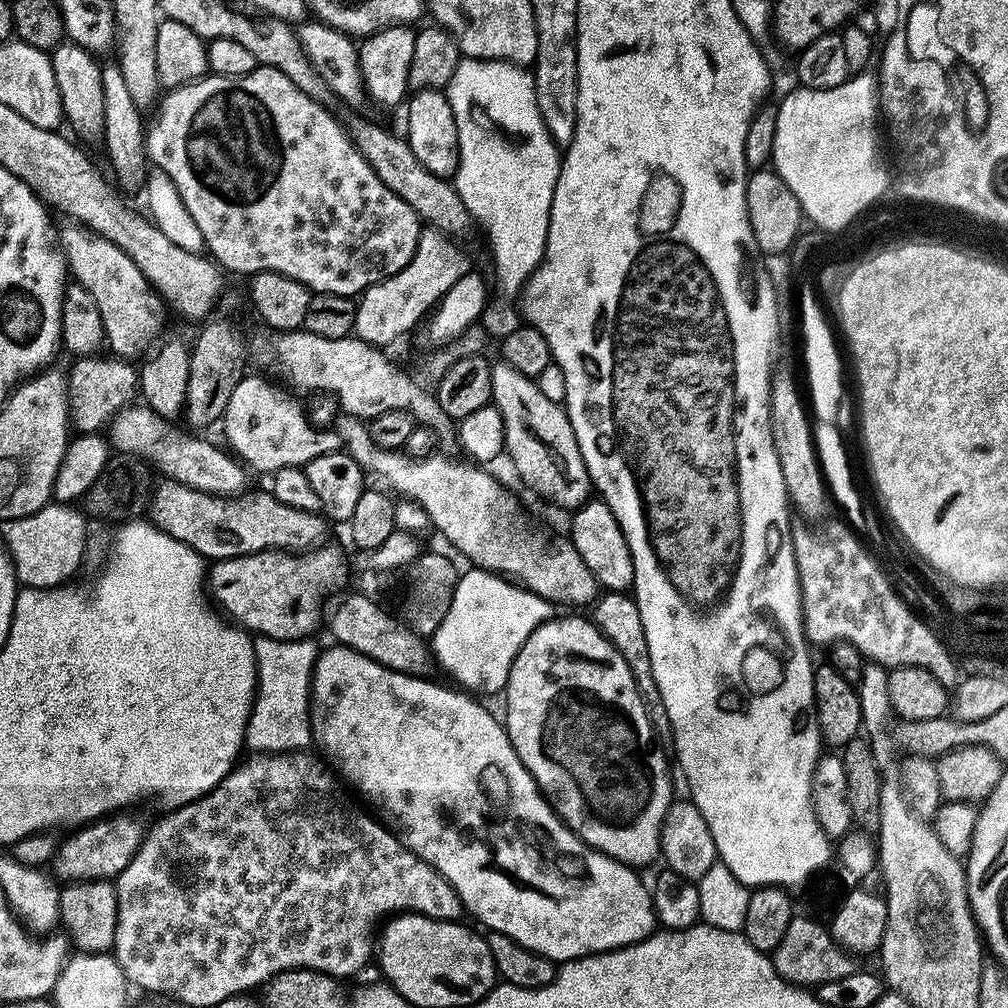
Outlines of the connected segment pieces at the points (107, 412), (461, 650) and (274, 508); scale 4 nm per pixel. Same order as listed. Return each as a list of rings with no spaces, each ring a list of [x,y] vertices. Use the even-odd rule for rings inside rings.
[[[116,356],[102,357],[85,357],[75,361],[72,372],[68,374],[70,420],[75,431],[81,435],[101,433],[113,417],[124,408],[131,407],[135,403],[134,398],[139,395],[137,367]]]
[[[471,567],[463,571],[458,579],[450,610],[430,638],[430,650],[435,663],[439,664],[459,683],[459,687],[474,694],[505,693],[508,688],[509,676],[513,663],[517,660],[522,646],[541,627],[555,617],[555,607],[528,589],[508,581],[497,573],[488,572],[483,568]]]
[[[164,482],[152,496],[150,520],[161,532],[194,549],[208,562],[233,560],[259,552],[303,554],[327,541],[324,539],[328,536],[330,524],[320,512],[282,506],[282,502],[278,502],[268,490],[251,492],[239,498],[225,498],[175,482]]]

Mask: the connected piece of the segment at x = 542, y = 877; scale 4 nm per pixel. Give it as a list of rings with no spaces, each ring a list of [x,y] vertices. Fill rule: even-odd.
[[[332,646],[329,652],[321,651],[312,672],[312,739],[315,747],[321,748],[319,751],[327,757],[331,767],[353,789],[356,787],[362,795],[368,796],[369,802],[374,807],[381,808],[388,815],[387,823],[399,829],[405,846],[414,854],[418,854],[418,858],[434,866],[434,870],[438,870],[438,874],[442,874],[442,878],[446,878],[450,886],[454,886],[467,915],[469,912],[470,915],[477,916],[485,924],[488,932],[506,934],[514,938],[514,942],[526,946],[526,950],[534,950],[548,960],[557,962],[584,960],[587,956],[620,952],[624,948],[633,948],[635,944],[650,939],[657,931],[658,921],[656,908],[652,904],[652,893],[649,885],[646,886],[640,881],[641,873],[606,854],[595,852],[589,844],[582,842],[572,833],[572,829],[557,816],[548,802],[548,797],[541,792],[535,778],[528,773],[526,766],[520,761],[520,756],[508,737],[507,727],[501,721],[499,724],[479,704],[479,699],[460,690],[451,692],[450,689],[443,688],[440,684],[431,684],[430,681],[431,679],[428,678],[407,676],[390,670],[343,646]]]

